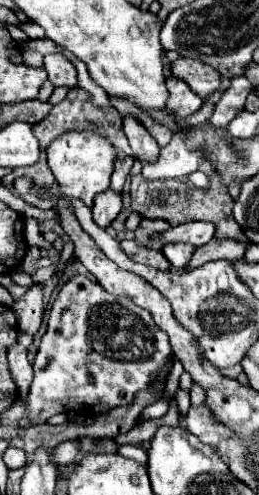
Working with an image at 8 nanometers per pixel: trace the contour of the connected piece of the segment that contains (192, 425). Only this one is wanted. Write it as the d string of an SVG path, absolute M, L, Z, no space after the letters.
M204 403L198 407L190 407L186 415L180 415L178 425L186 427L186 431L200 437L202 443L208 443L212 447L216 447L220 443L220 439L234 435L234 431L230 427L226 427L214 419L214 413Z

